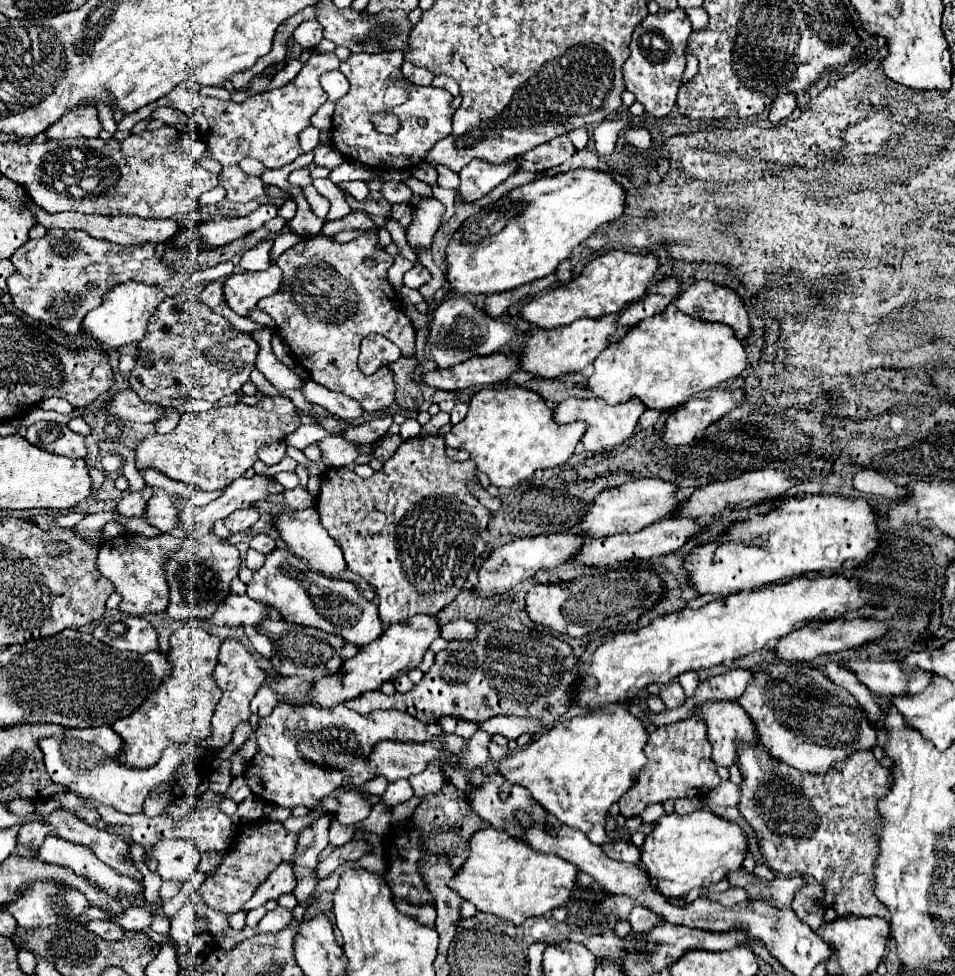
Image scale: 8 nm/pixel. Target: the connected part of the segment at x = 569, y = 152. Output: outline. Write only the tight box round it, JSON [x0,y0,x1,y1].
[519,136,577,170]

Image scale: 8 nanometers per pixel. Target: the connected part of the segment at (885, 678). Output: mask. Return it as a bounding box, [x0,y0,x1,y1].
[843,660,931,696]

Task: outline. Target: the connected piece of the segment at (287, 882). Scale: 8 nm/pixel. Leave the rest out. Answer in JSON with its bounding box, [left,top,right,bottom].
[243,860,295,910]

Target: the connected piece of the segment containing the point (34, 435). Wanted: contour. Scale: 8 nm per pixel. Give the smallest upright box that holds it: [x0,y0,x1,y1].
[25,422,87,458]

